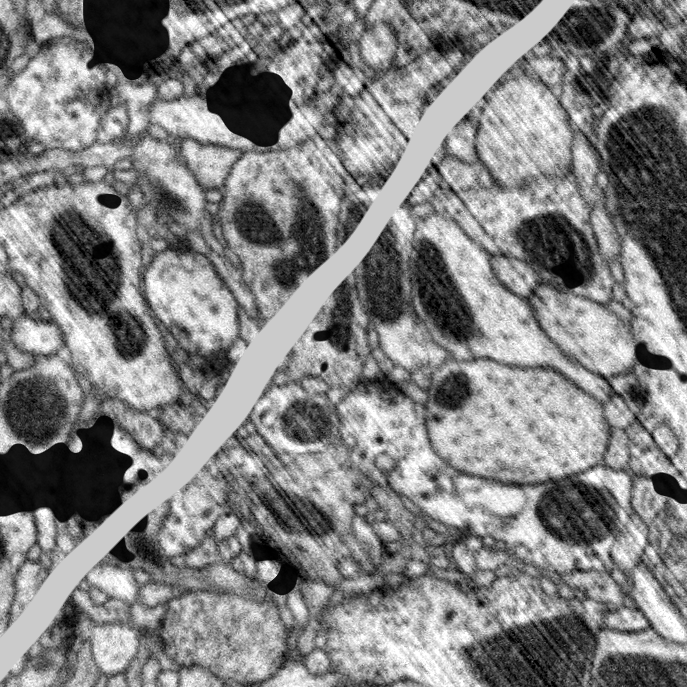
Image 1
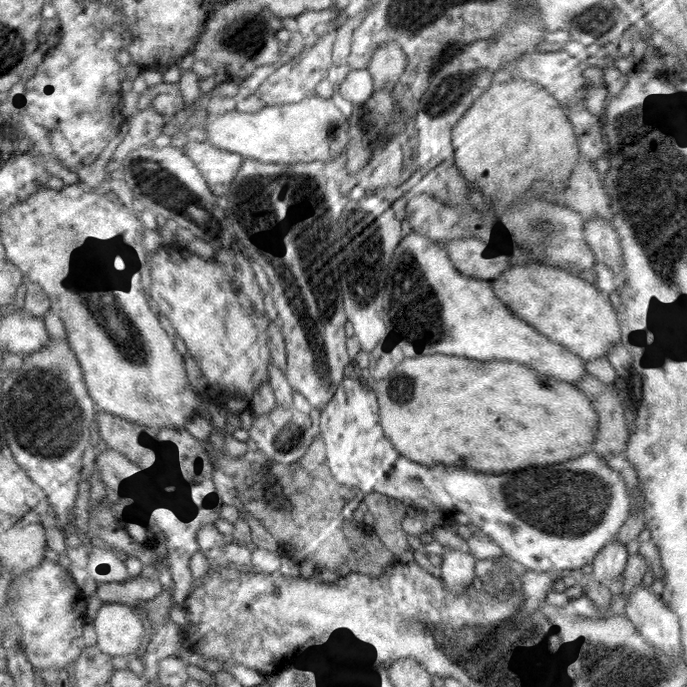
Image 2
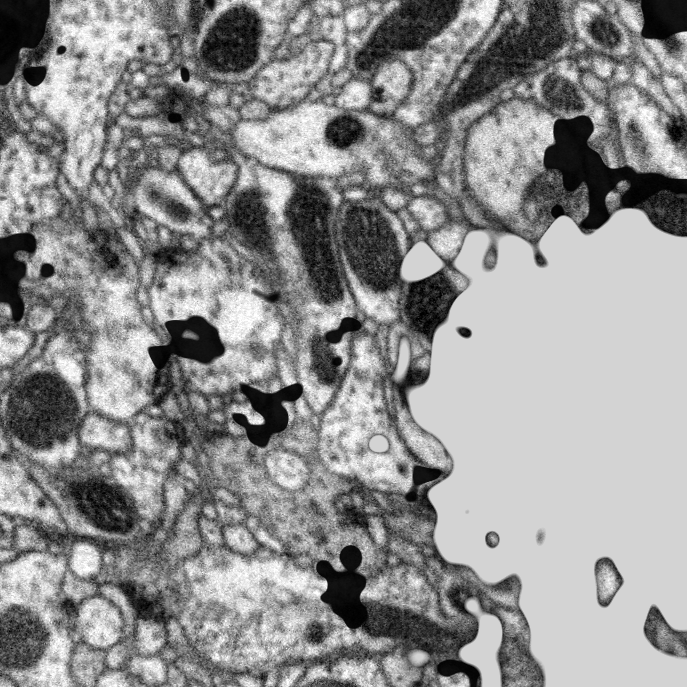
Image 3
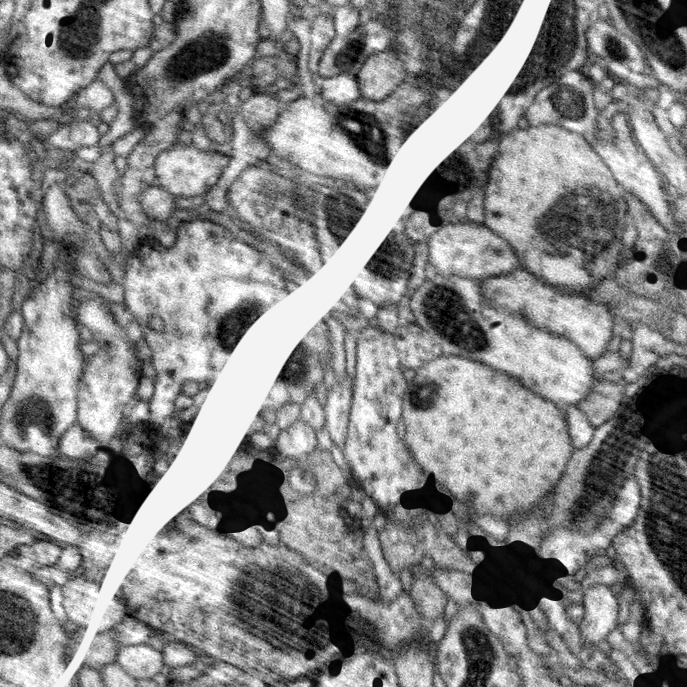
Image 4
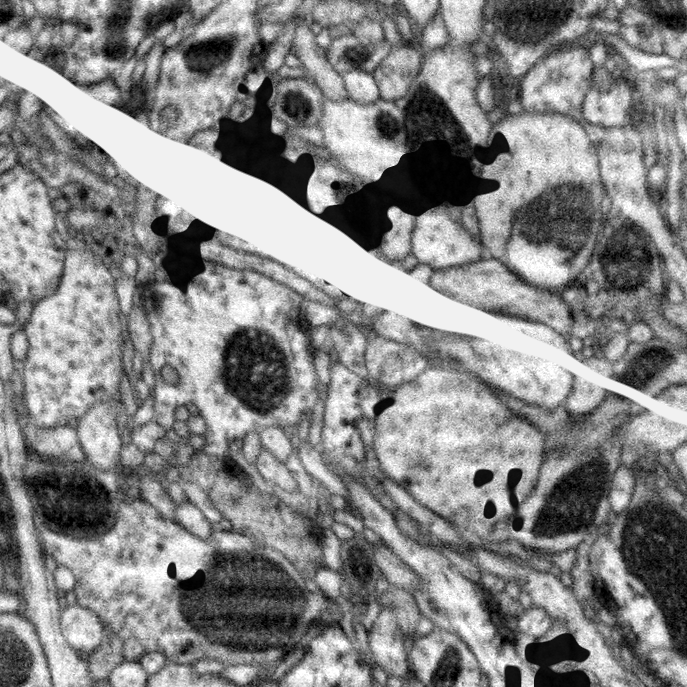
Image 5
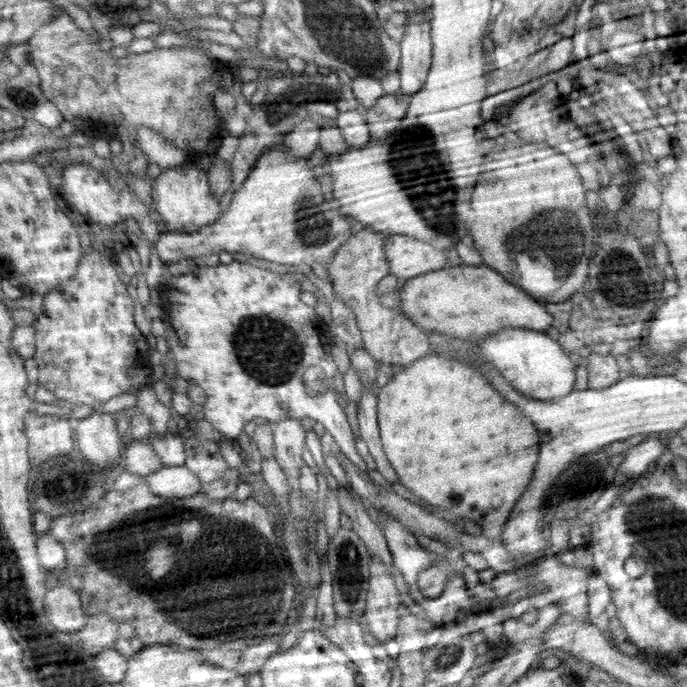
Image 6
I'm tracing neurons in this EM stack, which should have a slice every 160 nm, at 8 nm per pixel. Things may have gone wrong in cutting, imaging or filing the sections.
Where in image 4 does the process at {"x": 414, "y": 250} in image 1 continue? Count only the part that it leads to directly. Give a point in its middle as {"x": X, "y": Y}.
{"x": 447, "y": 307}

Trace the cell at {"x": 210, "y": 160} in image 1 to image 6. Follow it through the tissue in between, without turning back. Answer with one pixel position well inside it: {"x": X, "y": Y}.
{"x": 182, "y": 200}

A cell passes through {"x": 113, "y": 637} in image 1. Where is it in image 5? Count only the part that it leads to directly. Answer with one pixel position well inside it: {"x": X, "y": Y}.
{"x": 80, "y": 627}

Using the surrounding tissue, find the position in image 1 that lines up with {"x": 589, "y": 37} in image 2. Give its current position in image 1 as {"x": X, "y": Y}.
{"x": 590, "y": 47}

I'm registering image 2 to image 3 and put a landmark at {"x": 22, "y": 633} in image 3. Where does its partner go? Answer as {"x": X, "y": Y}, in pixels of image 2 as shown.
{"x": 37, "y": 633}

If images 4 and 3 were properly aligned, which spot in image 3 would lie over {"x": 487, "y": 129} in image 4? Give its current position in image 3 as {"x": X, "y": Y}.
{"x": 468, "y": 118}

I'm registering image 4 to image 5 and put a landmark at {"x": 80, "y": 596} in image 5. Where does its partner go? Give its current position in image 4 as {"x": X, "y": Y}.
{"x": 80, "y": 568}

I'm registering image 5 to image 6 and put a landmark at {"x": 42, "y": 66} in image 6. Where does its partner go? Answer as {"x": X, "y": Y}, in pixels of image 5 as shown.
{"x": 75, "y": 68}

